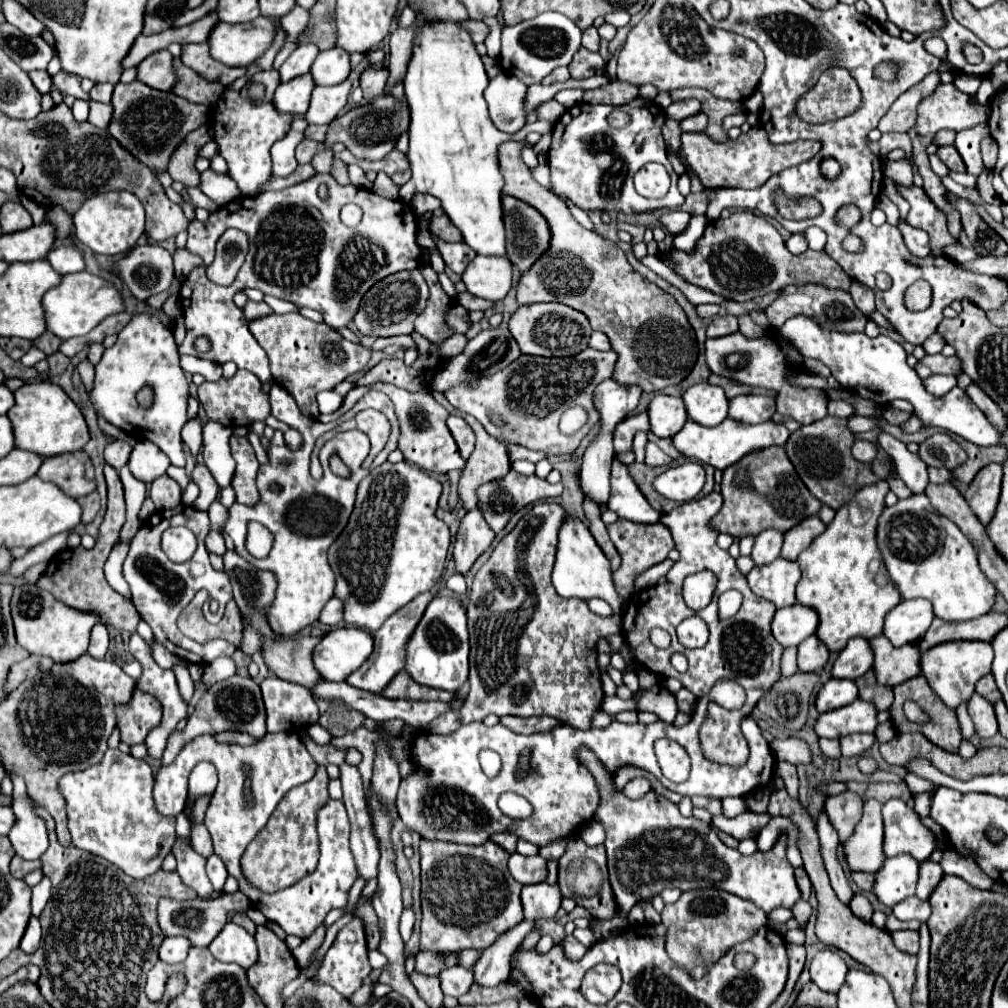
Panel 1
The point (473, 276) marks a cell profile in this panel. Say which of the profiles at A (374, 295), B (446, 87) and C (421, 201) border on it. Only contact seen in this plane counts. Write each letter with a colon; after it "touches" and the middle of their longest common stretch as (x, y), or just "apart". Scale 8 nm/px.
A: apart
B: touches (491, 254)
C: apart

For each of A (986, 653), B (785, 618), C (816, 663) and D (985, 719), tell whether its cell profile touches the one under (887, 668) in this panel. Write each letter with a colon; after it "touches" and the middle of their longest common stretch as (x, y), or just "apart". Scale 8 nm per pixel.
A: touches (920, 663)
B: apart
C: apart
D: apart

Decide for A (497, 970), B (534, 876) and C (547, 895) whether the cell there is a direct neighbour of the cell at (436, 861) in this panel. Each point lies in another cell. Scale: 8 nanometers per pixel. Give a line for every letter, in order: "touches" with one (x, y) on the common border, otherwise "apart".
A: touches (502, 932)
B: touches (511, 874)
C: touches (521, 903)

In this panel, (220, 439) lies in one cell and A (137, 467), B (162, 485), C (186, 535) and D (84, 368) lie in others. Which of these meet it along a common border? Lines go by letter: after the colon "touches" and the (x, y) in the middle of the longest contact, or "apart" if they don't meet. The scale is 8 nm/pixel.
A: apart
B: apart
C: apart
D: apart

